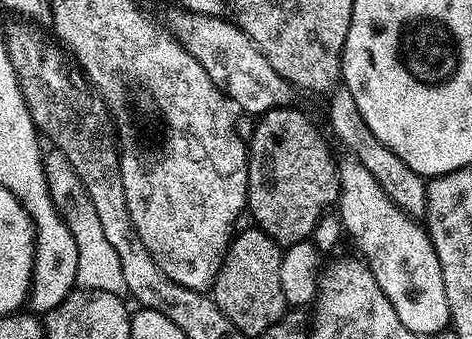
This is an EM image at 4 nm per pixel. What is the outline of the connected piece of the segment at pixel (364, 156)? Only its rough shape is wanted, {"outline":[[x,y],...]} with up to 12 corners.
{"outline":[[344,84],[329,124],[398,207],[424,215],[426,179],[367,128]]}

